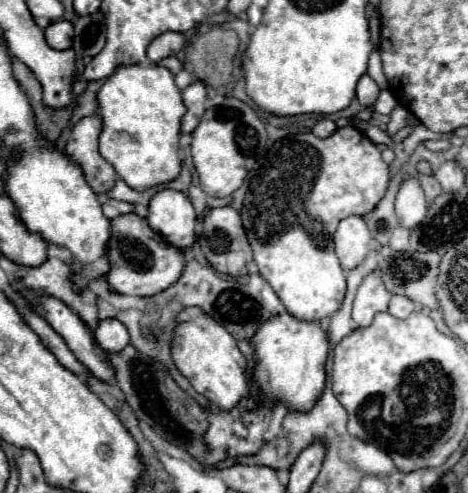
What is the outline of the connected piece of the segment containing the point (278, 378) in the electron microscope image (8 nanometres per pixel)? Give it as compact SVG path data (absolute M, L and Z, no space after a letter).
M290 313L266 319L250 341L256 353L256 367L252 371L254 383L260 389L262 403L282 403L288 411L308 413L326 385L326 357L330 349L328 329L320 321L298 321Z

